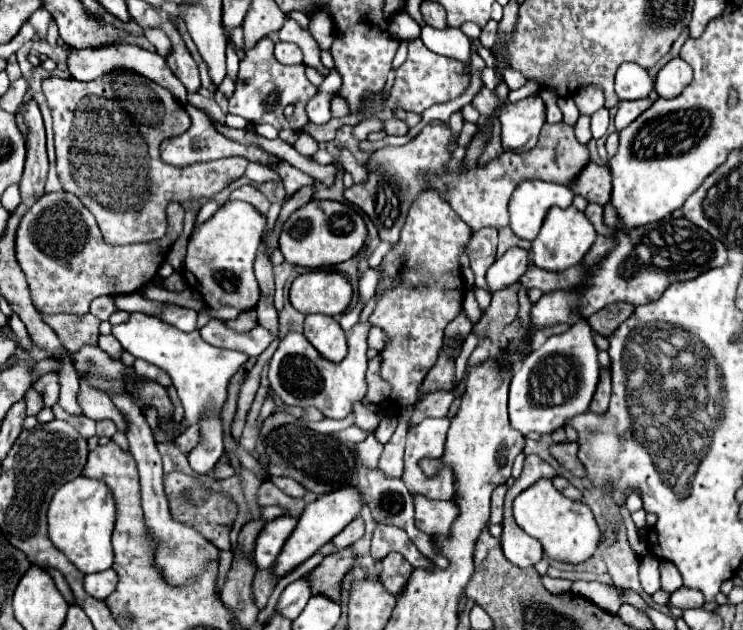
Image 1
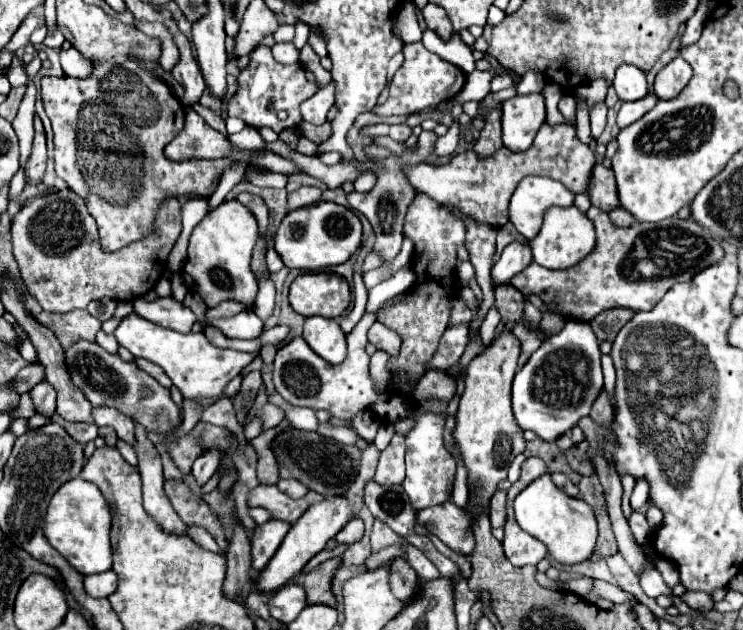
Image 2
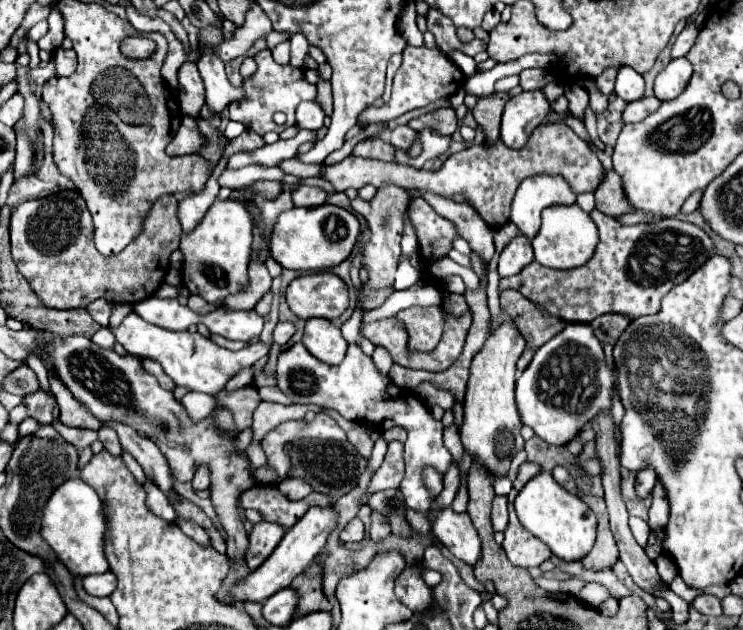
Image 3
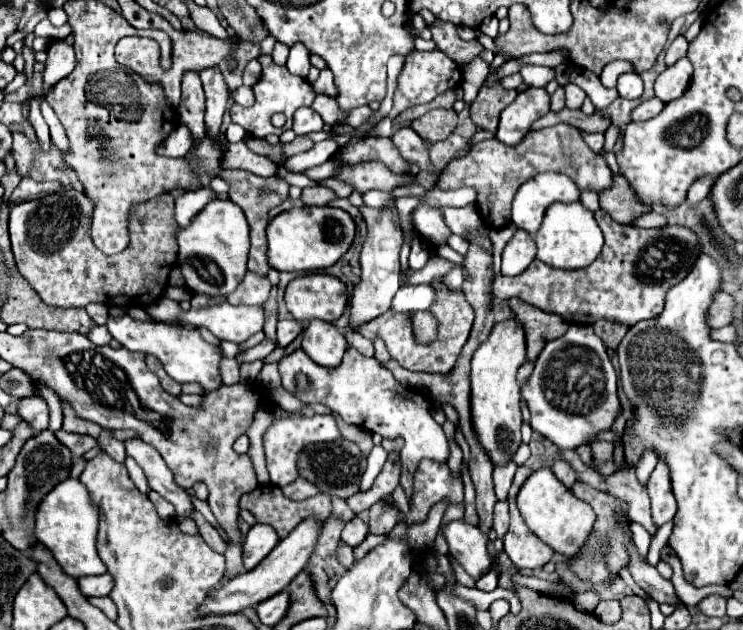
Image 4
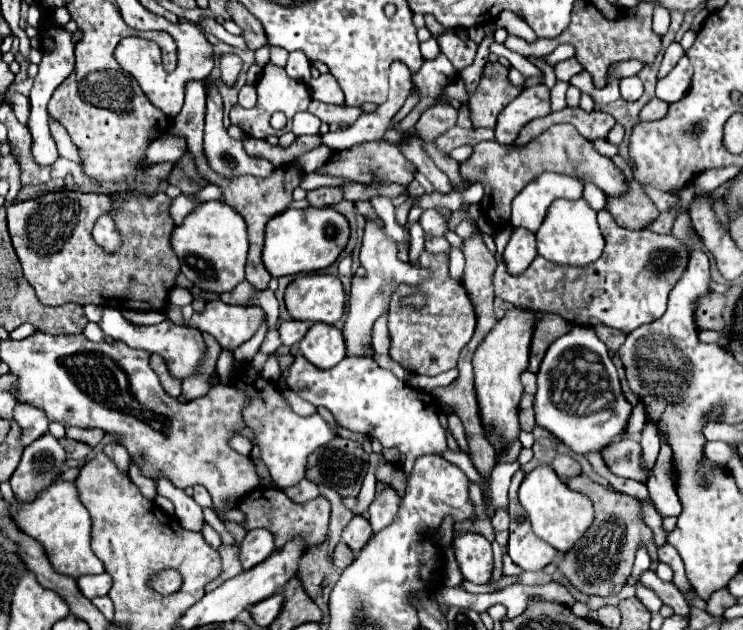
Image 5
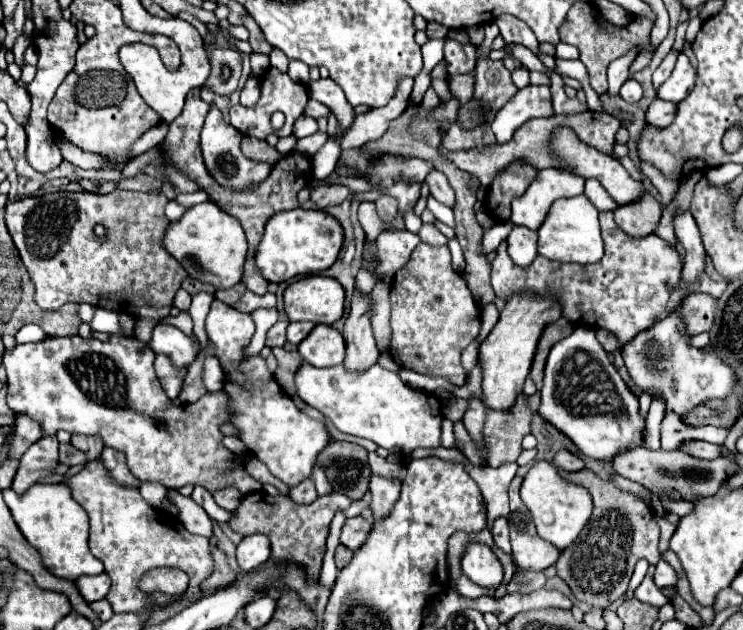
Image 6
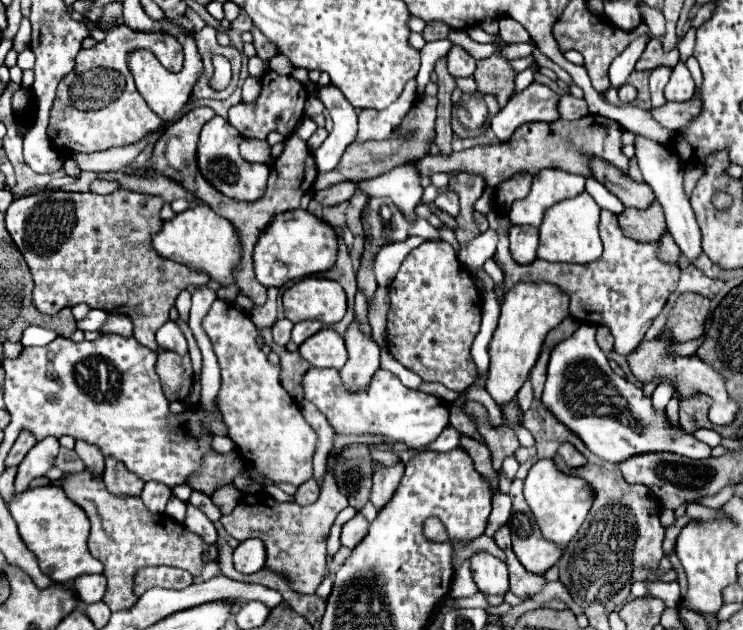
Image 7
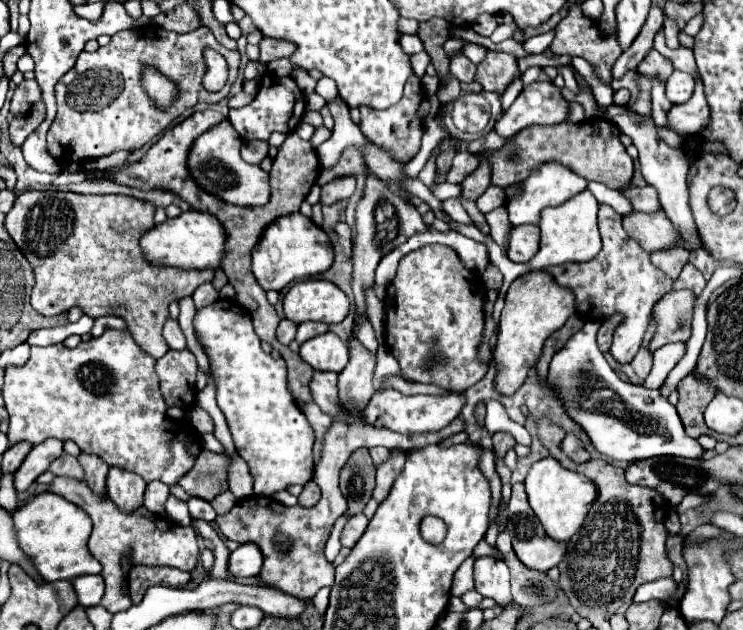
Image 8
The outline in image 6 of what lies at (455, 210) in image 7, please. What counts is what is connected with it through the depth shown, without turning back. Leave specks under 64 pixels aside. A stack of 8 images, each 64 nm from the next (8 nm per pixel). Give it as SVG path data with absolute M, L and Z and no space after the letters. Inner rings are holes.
M438 170L430 172L428 178L426 178L426 182L428 182L428 186L430 186L430 194L432 194L440 204L444 204L444 206L448 206L448 208L454 208L454 204L456 204L454 192L452 192L452 188L450 188L450 184L448 184L448 180L446 180L446 176L444 176L442 172L438 172Z

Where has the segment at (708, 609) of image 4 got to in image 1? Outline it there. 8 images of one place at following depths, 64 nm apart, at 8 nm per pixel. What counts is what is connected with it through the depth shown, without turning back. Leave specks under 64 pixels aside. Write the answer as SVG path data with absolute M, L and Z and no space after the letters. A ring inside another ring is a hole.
M684 586L672 592L670 598L670 606L678 606L678 608L702 608L704 602L706 600L702 592L694 592L692 588L684 588Z

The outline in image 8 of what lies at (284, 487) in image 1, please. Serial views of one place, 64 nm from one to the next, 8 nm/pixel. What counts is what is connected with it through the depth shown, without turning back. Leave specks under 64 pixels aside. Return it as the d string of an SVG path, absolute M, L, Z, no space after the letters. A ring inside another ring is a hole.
M310 480L306 486L304 486L304 492L298 496L298 504L304 506L304 508L310 508L310 506L316 506L320 500L320 488L314 480Z

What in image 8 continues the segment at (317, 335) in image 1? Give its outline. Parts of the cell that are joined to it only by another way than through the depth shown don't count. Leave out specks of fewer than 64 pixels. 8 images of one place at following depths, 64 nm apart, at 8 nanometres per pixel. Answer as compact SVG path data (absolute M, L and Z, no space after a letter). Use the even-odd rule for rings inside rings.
M334 332L316 336L300 346L300 356L314 370L320 372L342 372L348 364L348 346Z

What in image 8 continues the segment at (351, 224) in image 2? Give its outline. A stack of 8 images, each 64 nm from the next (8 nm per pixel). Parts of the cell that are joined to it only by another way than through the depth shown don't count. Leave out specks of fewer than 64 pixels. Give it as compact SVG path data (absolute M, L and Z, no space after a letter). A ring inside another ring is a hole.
M300 212L282 216L266 228L260 242L252 250L252 272L264 290L282 290L294 280L304 280L326 272L334 262L328 234Z

